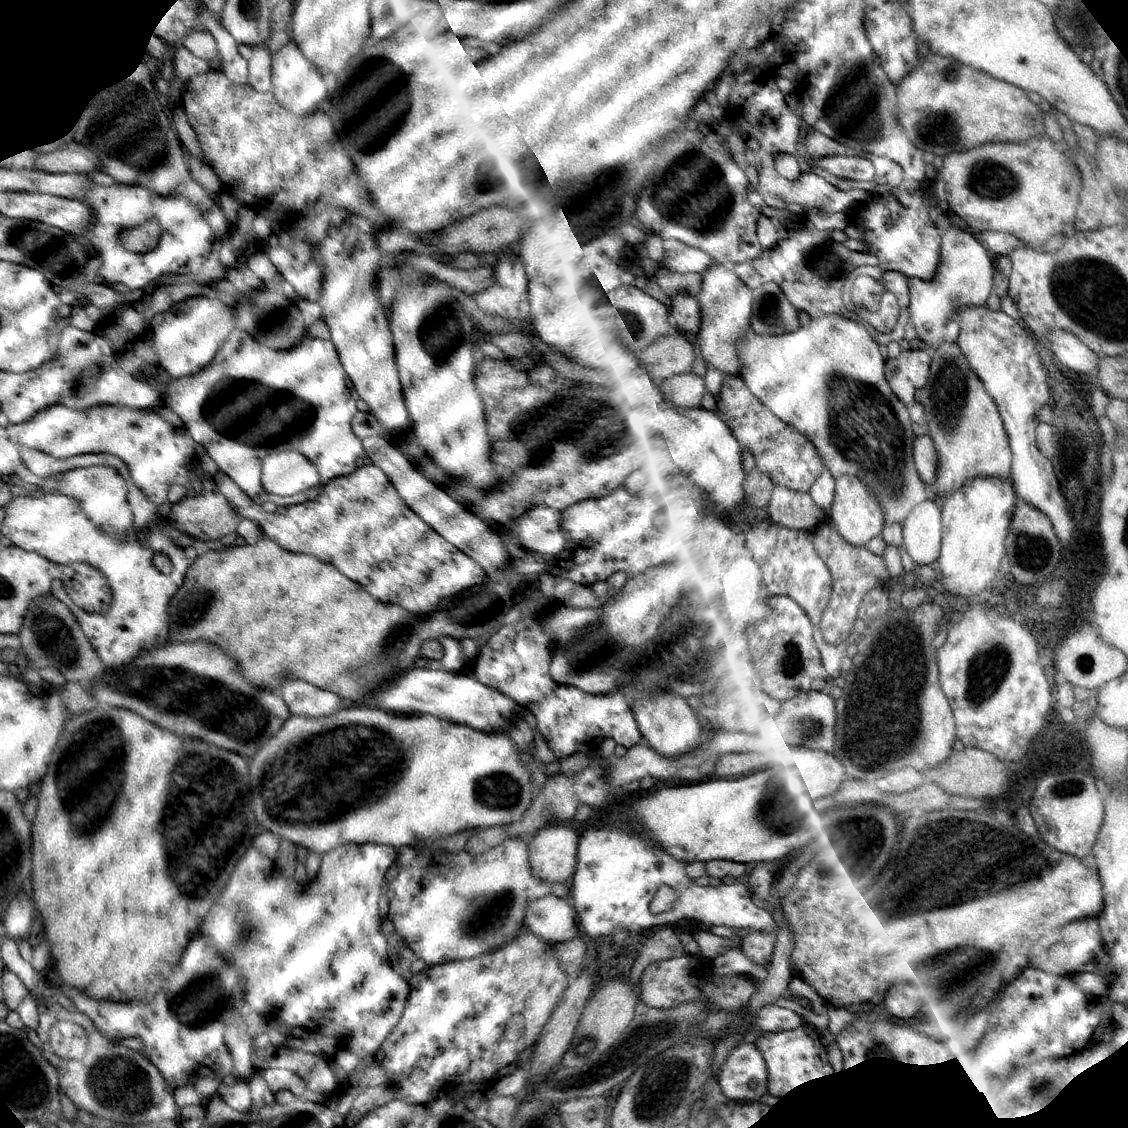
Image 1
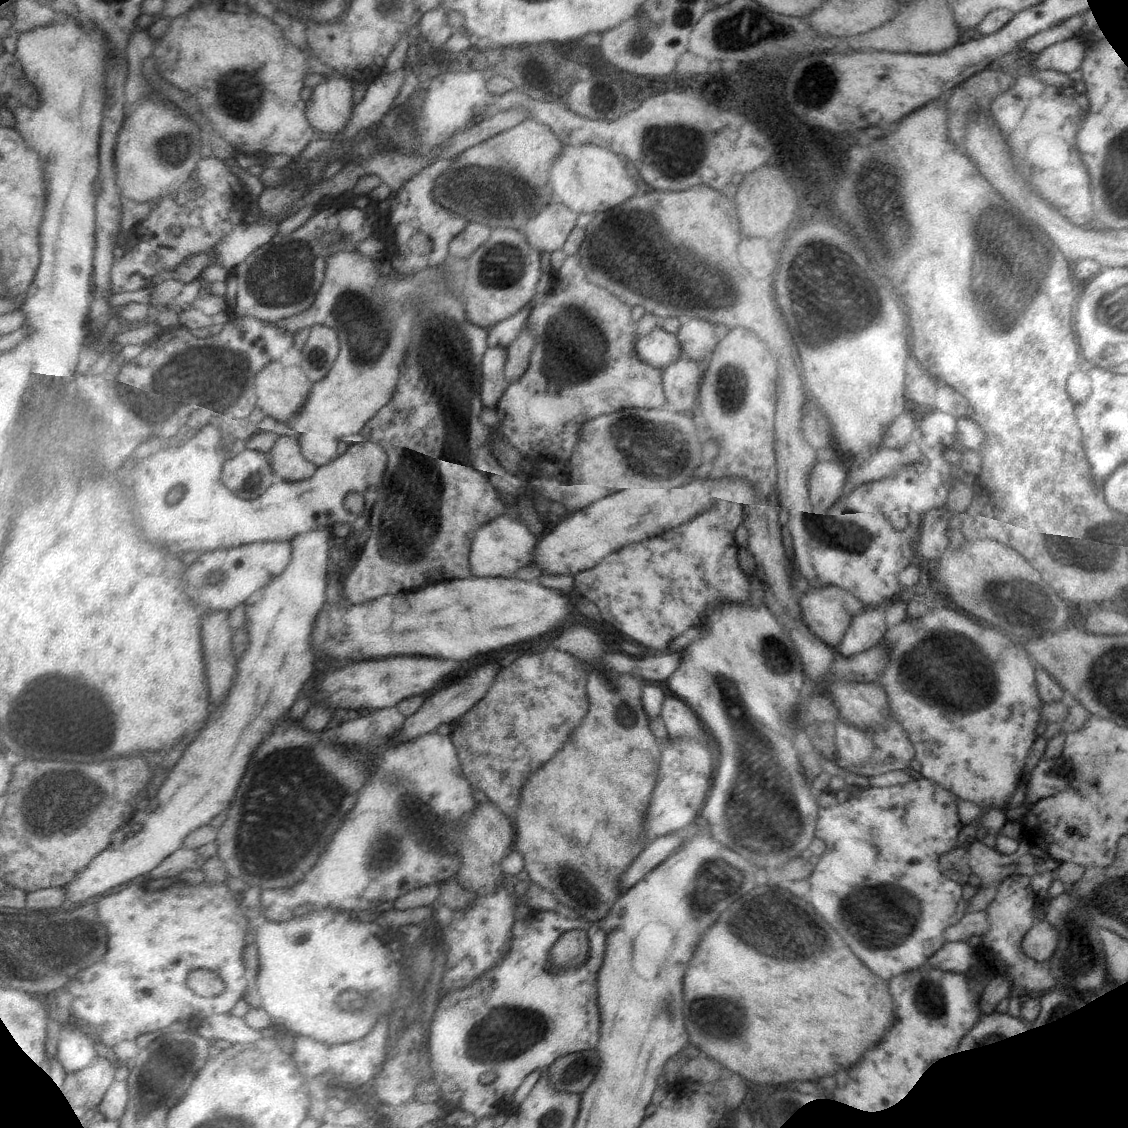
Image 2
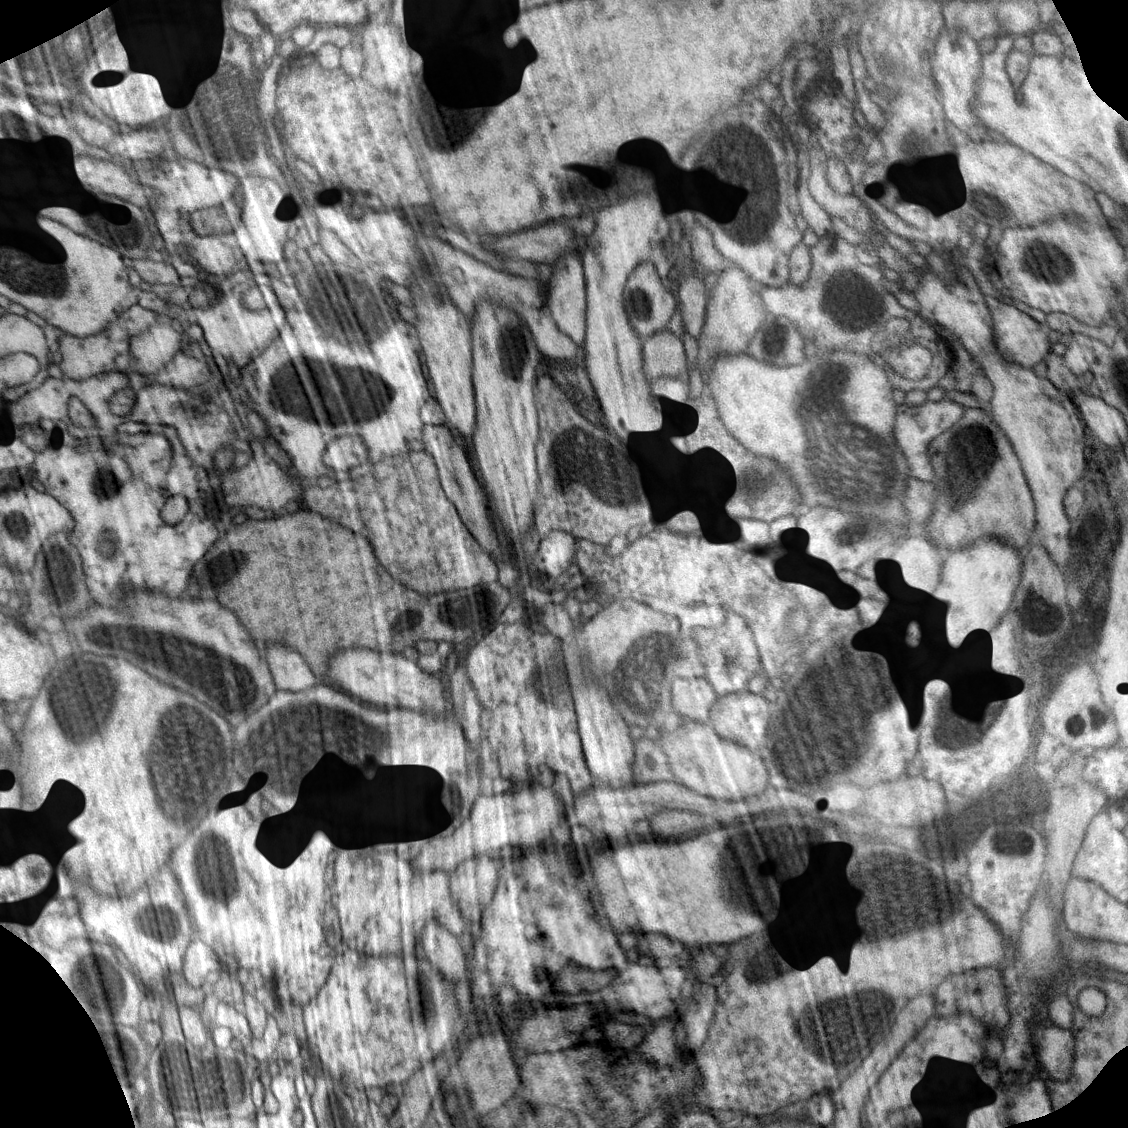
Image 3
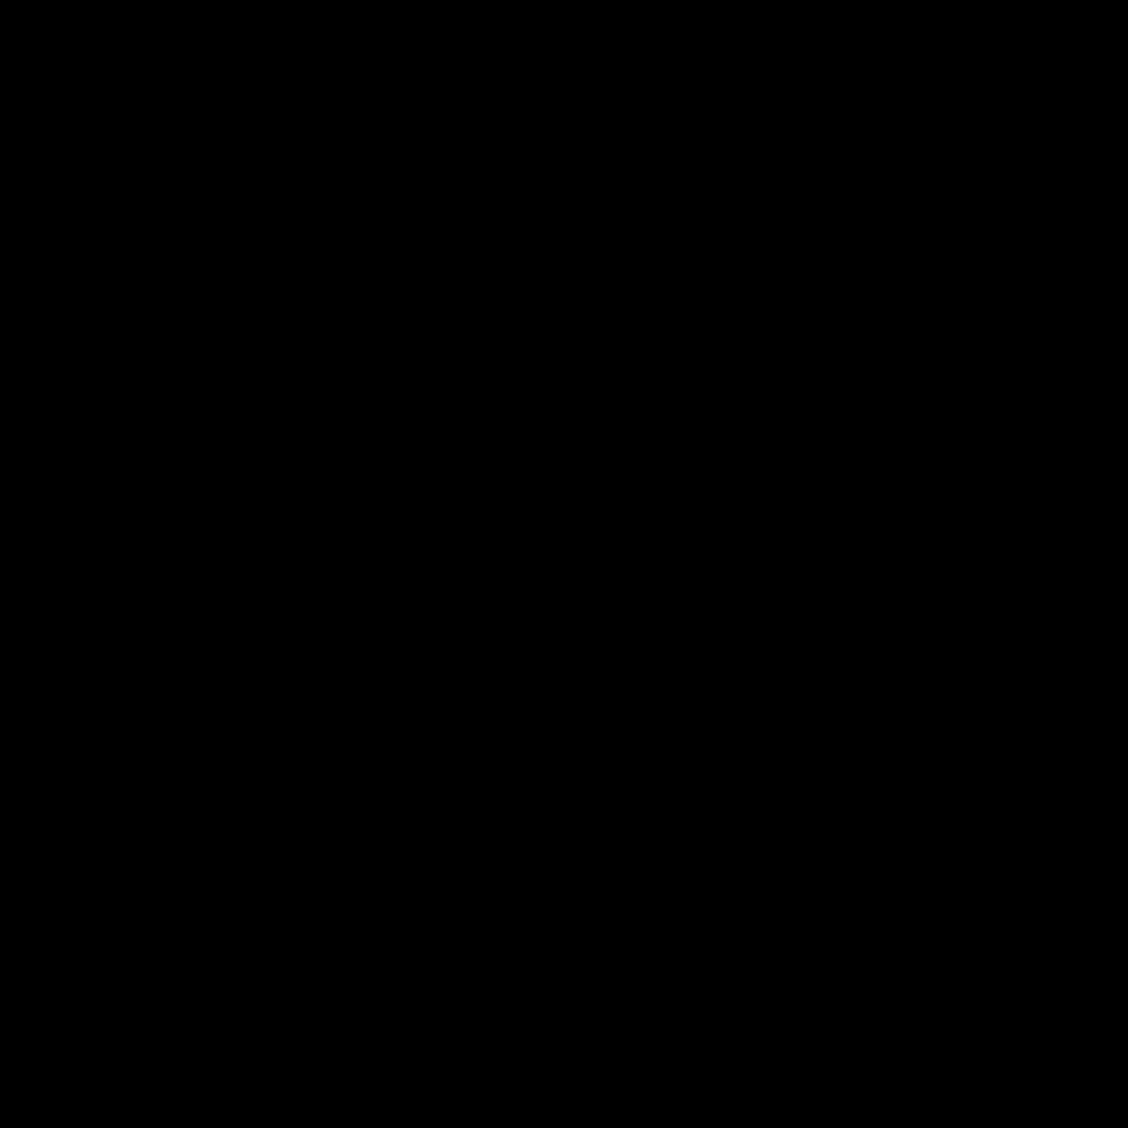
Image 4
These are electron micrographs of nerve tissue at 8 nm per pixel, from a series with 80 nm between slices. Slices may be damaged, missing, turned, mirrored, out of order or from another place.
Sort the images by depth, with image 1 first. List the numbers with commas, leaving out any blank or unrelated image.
1, 3, 2

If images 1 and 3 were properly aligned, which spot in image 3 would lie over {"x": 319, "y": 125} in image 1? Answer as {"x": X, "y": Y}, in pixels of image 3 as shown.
{"x": 402, "y": 114}

